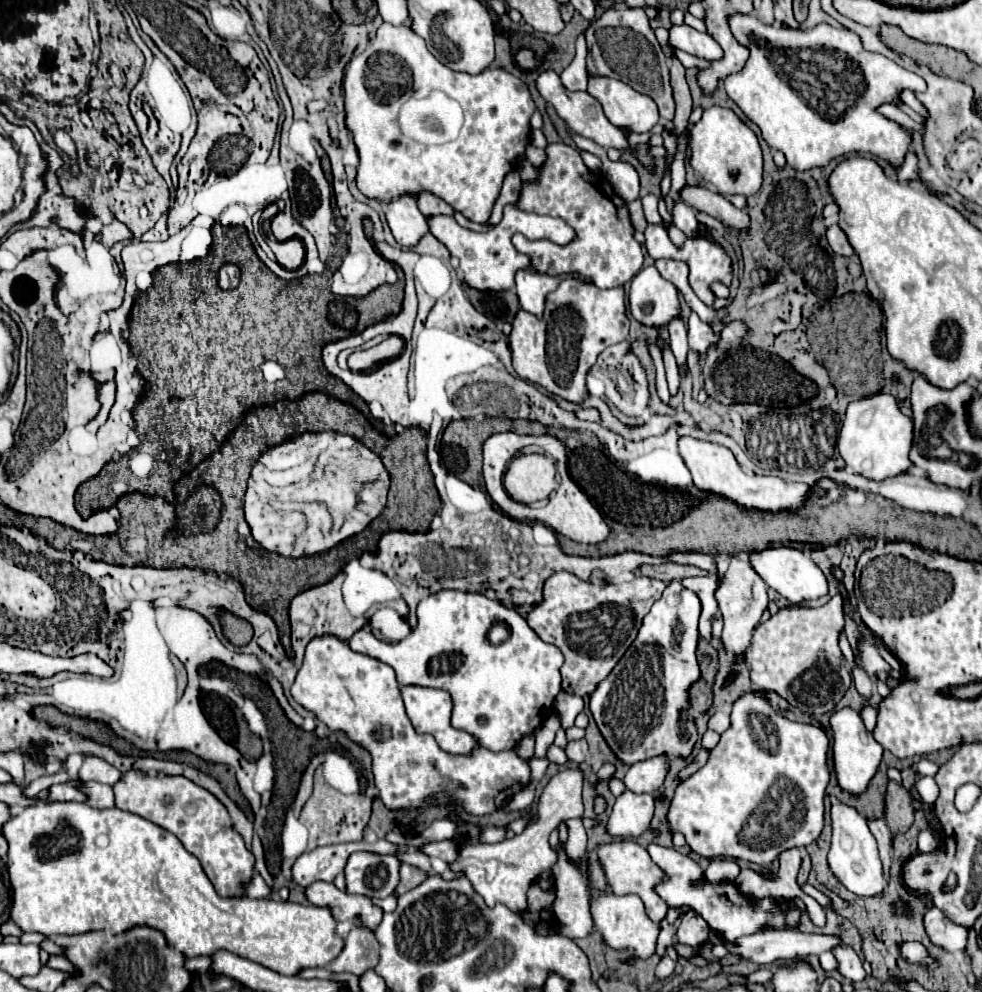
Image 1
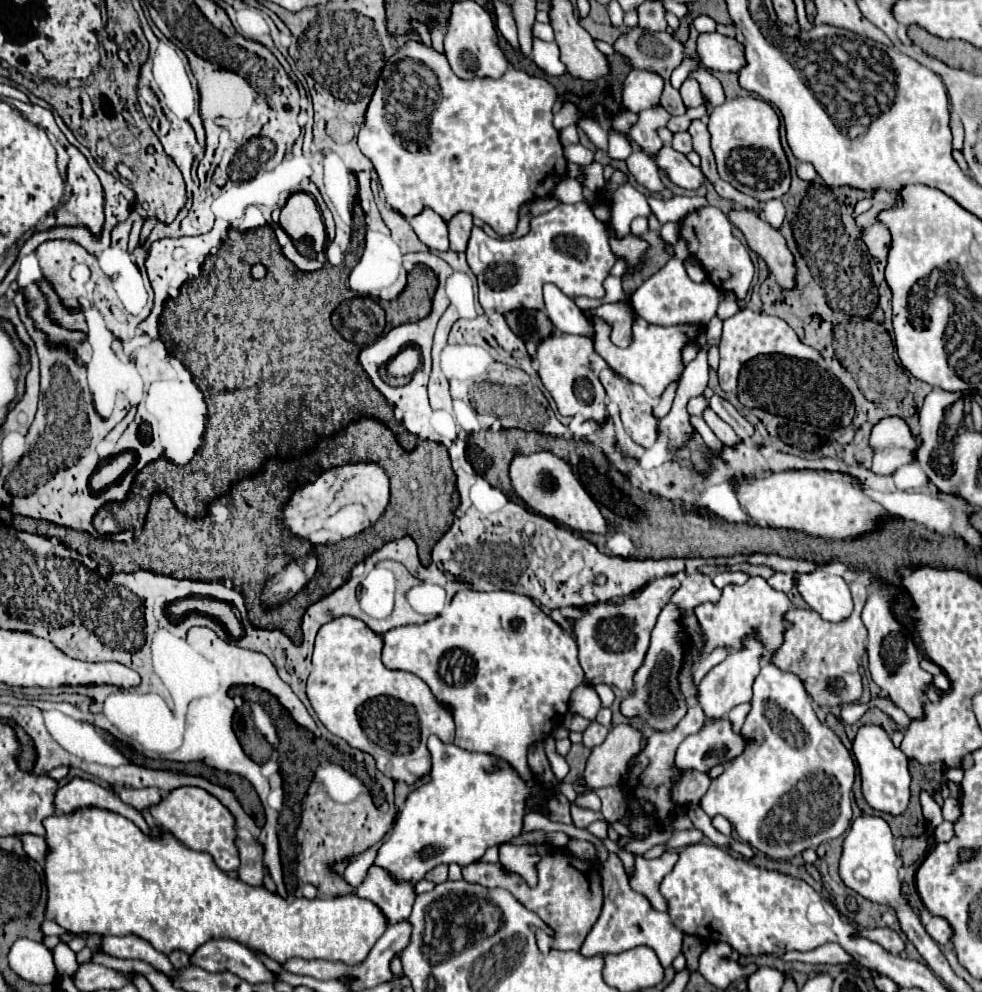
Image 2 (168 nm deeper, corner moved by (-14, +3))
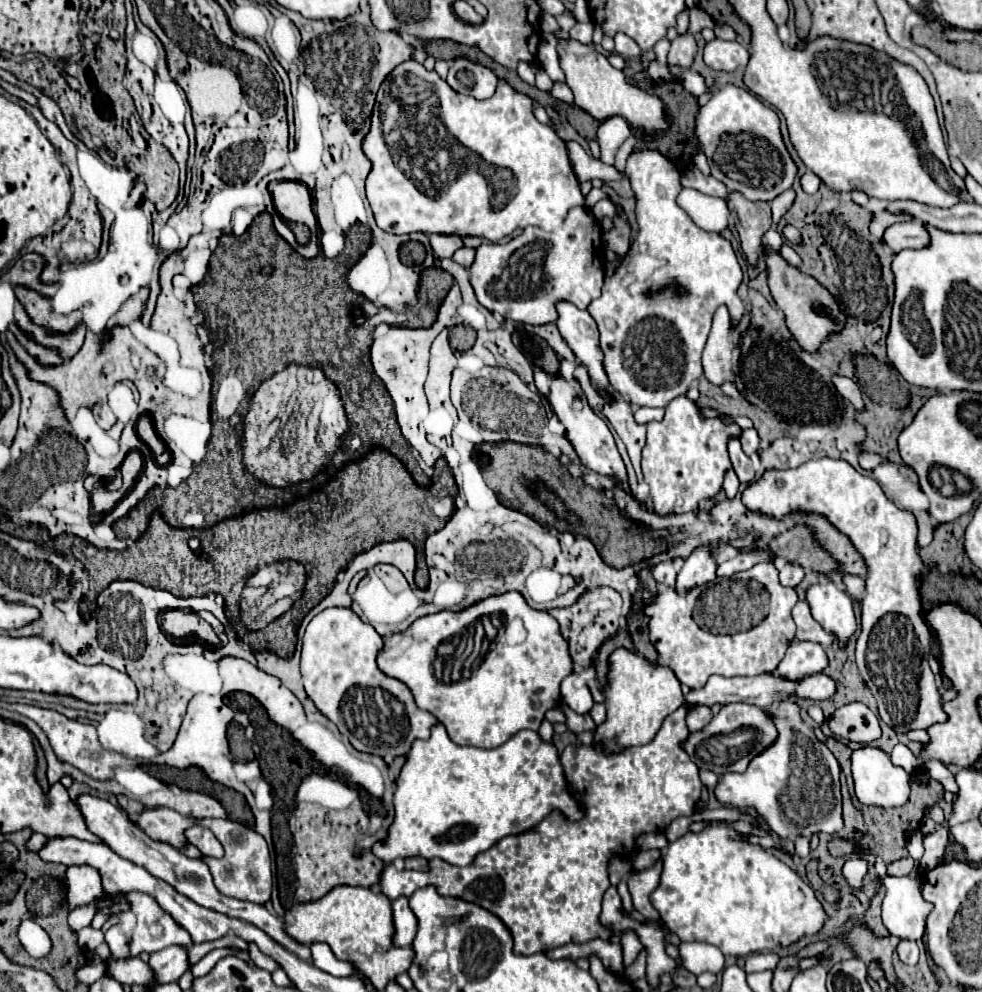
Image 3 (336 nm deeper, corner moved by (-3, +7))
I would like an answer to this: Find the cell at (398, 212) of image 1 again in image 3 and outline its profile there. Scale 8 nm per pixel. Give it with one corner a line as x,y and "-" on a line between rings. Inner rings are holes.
431,234
429,240
431,240
431,246
439,258
453,258
455,250
465,246
459,236
435,236
435,234

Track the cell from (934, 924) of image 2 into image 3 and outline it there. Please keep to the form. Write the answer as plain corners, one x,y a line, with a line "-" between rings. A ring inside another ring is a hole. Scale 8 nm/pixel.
875,860
875,870
881,878
881,882
885,884
885,898
883,898
883,924
889,930
891,936
899,938
899,940
921,940
923,938
923,922
927,918
927,914
933,910
933,906
921,896
921,884
923,880
919,876
887,876
885,872
885,862
883,860

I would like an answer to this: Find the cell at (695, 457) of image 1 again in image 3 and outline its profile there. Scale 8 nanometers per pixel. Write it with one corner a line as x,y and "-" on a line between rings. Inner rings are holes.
819,458
801,464
791,470
767,470
763,478
751,484
743,492
743,502
749,510
759,510
773,518
783,518
793,510
817,512
831,520
839,532
847,534
855,548
867,562
867,594
861,602
861,634
857,638
857,668
865,684
871,692
897,692
893,704
885,706
879,714
881,720
891,726
899,734
907,734
911,730
927,730
937,722
945,722
945,710
941,704
941,692
935,684
935,676
929,668
925,654
931,654
933,632
925,620
923,600
921,600
921,578
925,574
925,566
917,554
917,522
915,516
907,510
897,508
883,492
883,488
869,476
859,474
851,464
833,458

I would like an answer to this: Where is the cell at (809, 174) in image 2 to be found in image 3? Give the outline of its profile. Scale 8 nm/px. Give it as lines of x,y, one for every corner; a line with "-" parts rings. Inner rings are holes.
807,172
805,176
801,176
801,186
803,186
803,192
807,192
807,194
815,194
819,190
819,184
821,184
821,180
813,172

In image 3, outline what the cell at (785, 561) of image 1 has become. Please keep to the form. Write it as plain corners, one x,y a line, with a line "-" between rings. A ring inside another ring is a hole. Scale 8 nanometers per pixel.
833,582
815,584
807,590
807,602
813,618
823,626
823,630
837,638
841,648
845,648
857,630
857,618
849,594
841,592

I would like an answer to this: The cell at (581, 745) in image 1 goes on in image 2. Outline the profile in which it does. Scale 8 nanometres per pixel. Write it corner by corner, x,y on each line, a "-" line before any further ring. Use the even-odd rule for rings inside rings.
592,722
586,730
584,730
584,738
582,738
582,744
586,748
594,748
596,744
602,744
608,736
608,728
598,724
598,722

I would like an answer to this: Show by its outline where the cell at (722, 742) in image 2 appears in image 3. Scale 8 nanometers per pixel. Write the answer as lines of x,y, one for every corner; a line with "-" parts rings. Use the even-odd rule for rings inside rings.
735,702
725,704
719,714
713,716
713,720
695,734
689,734
683,748
691,756
691,760
697,764
697,768
711,770
717,776
723,776
725,772
745,772
753,756
759,756
777,740
777,728
771,720
771,716
757,706

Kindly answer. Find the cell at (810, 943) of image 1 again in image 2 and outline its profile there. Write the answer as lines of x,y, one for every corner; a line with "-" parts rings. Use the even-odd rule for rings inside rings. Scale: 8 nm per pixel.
860,928
858,932
860,932
860,936
864,936
866,940
872,940
872,942
880,944
886,952
900,954
900,952
902,952
902,948
904,948
902,938
900,938
894,930
890,930
890,928
872,928
872,930

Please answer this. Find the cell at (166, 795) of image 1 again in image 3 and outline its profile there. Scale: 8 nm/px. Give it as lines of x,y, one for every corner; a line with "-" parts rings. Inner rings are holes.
193,826
187,830
187,838
193,846
197,846
207,856
215,856
215,858
223,856
223,846
219,844
219,840
213,836
211,830
201,828
201,826

